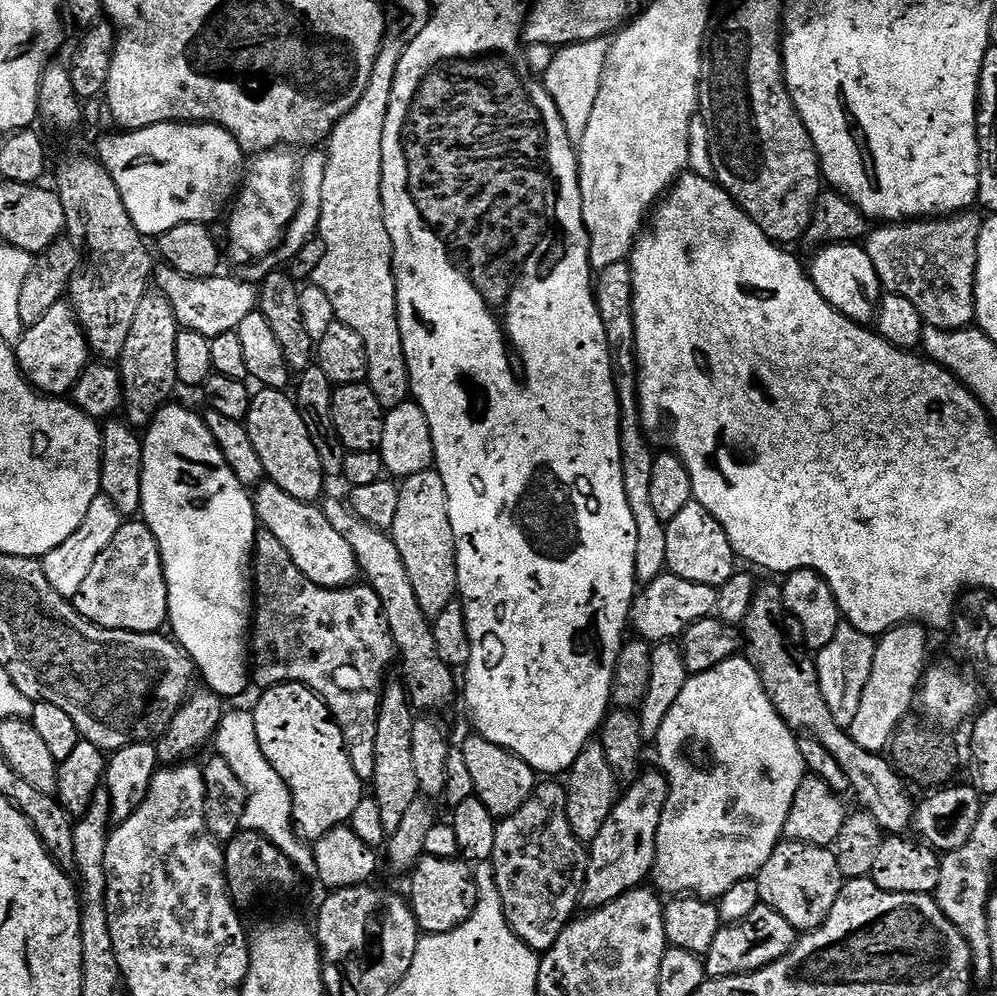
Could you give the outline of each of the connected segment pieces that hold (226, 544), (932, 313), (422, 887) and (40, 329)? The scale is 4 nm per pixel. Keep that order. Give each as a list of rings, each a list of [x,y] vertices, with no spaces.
[[[176,402],[169,403],[157,412],[152,423],[143,433],[144,441],[144,469],[142,470],[142,502],[140,512],[143,523],[154,534],[158,542],[158,550],[164,567],[164,577],[168,583],[168,624],[172,628],[171,635],[177,644],[183,648],[186,655],[192,659],[195,671],[204,675],[203,683],[211,692],[217,692],[222,698],[228,696],[240,696],[250,685],[250,633],[254,619],[254,584],[250,579],[250,565],[253,563],[253,552],[256,547],[256,533],[258,521],[256,518],[256,506],[249,489],[234,474],[232,467],[226,462],[218,442],[210,434],[210,430],[204,424],[203,415],[191,412],[188,408],[179,408]]]
[[[969,210],[961,212],[955,216],[946,216],[943,218],[925,218],[919,222],[892,222],[887,226],[876,226],[867,233],[866,251],[870,262],[874,262],[874,270],[878,274],[881,285],[891,295],[901,296],[910,302],[914,302],[914,306],[918,310],[918,314],[923,318],[925,325],[930,328],[946,328],[949,330],[959,330],[969,327],[976,318],[976,243],[980,237],[981,217],[975,216],[975,211]]]
[[[425,855],[417,860],[410,876],[410,903],[421,933],[449,932],[462,926],[462,922],[471,920],[476,909],[476,878],[473,869],[463,859],[443,860],[437,856]]]
[[[61,302],[50,306],[42,319],[25,328],[24,337],[14,345],[20,373],[37,392],[53,398],[64,398],[71,393],[82,370],[90,363],[88,339],[76,321],[71,303]]]

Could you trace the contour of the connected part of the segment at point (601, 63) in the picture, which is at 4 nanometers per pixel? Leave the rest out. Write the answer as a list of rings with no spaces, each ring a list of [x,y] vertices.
[[[606,38],[590,42],[565,45],[559,49],[550,64],[549,70],[542,76],[542,83],[554,101],[559,116],[566,126],[567,134],[574,142],[582,138],[594,110],[598,90],[601,89],[601,78],[608,58],[610,44]]]

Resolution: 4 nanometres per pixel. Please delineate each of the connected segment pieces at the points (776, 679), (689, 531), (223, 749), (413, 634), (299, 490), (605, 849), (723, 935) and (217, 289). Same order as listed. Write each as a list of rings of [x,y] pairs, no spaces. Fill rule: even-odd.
[[[761,583],[742,625],[744,659],[754,666],[774,710],[778,710],[793,732],[807,734],[827,750],[843,772],[843,779],[848,780],[863,803],[861,805],[874,817],[881,831],[889,835],[905,835],[913,825],[916,804],[902,788],[903,779],[883,755],[859,748],[851,735],[834,722],[834,714],[830,714],[822,698],[822,688],[816,677],[816,661],[803,647],[791,648],[788,645],[784,637],[784,620],[786,613],[781,585]]]
[[[688,504],[667,524],[666,568],[671,575],[718,590],[734,574],[735,564],[738,560],[726,530],[700,504]]]
[[[225,711],[220,720],[220,729],[214,737],[214,748],[219,756],[230,762],[230,770],[238,774],[238,782],[242,782],[247,793],[242,817],[243,827],[250,832],[260,832],[270,843],[278,846],[278,850],[282,850],[282,854],[286,854],[286,858],[295,864],[301,877],[315,877],[316,863],[312,848],[297,836],[296,825],[292,822],[292,795],[286,782],[282,782],[278,770],[270,766],[258,746],[258,730],[254,730],[252,712]]]
[[[340,500],[323,501],[322,507],[326,514],[326,522],[330,522],[330,526],[334,526],[334,530],[338,530],[344,534],[346,542],[350,542],[350,550],[354,550],[356,555],[357,569],[366,579],[367,587],[374,590],[374,594],[378,594],[378,598],[382,602],[382,610],[386,622],[390,626],[390,634],[392,635],[392,643],[396,645],[398,653],[398,664],[400,660],[400,668],[404,671],[402,683],[408,693],[408,699],[415,711],[420,714],[440,714],[443,708],[448,708],[452,704],[452,699],[458,696],[458,680],[454,677],[453,669],[448,667],[446,662],[442,662],[442,658],[438,658],[438,645],[434,642],[434,634],[432,633],[432,620],[426,614],[422,614],[422,606],[418,606],[418,597],[414,594],[414,585],[410,582],[410,574],[406,574],[406,566],[402,562],[402,554],[398,554],[398,546],[394,546],[391,535],[387,531],[370,526],[362,518],[358,518],[358,514],[354,514],[351,507],[347,503],[344,504]]]
[[[278,388],[257,391],[252,397],[246,427],[258,458],[262,458],[264,475],[271,483],[299,500],[316,502],[325,495],[326,477],[318,450],[306,430],[306,422],[302,422],[302,414],[296,409],[295,399],[287,391]]]
[[[659,770],[643,772],[629,783],[633,784],[625,792],[623,789],[619,793],[606,822],[602,822],[602,830],[598,830],[598,838],[590,841],[588,869],[580,891],[581,909],[604,908],[630,889],[641,887],[652,875],[658,826],[668,797],[668,781]]]
[[[759,907],[750,910],[744,920],[737,924],[724,924],[718,930],[714,938],[714,944],[706,954],[706,972],[709,977],[735,976],[745,972],[756,972],[773,964],[778,958],[782,958],[796,943],[798,939],[797,929],[793,928],[782,914],[778,914],[772,908]]]
[[[167,266],[161,267],[154,276],[154,284],[167,300],[172,302],[176,322],[181,329],[197,332],[209,338],[218,334],[235,332],[242,318],[249,316],[258,308],[258,288],[255,283],[244,283],[235,275],[217,274],[198,278],[176,272]]]

